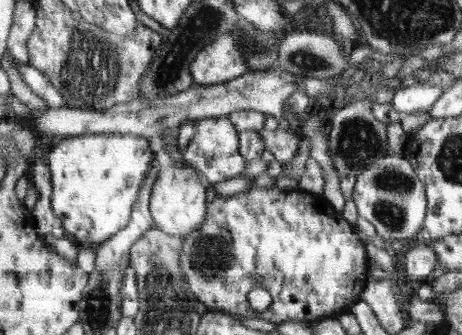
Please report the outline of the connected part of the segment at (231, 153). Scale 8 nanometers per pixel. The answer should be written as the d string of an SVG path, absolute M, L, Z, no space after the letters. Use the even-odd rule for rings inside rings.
M228 117L186 120L179 129L178 148L190 166L200 171L206 182L219 183L241 176L246 168L246 159L240 151L240 134Z

